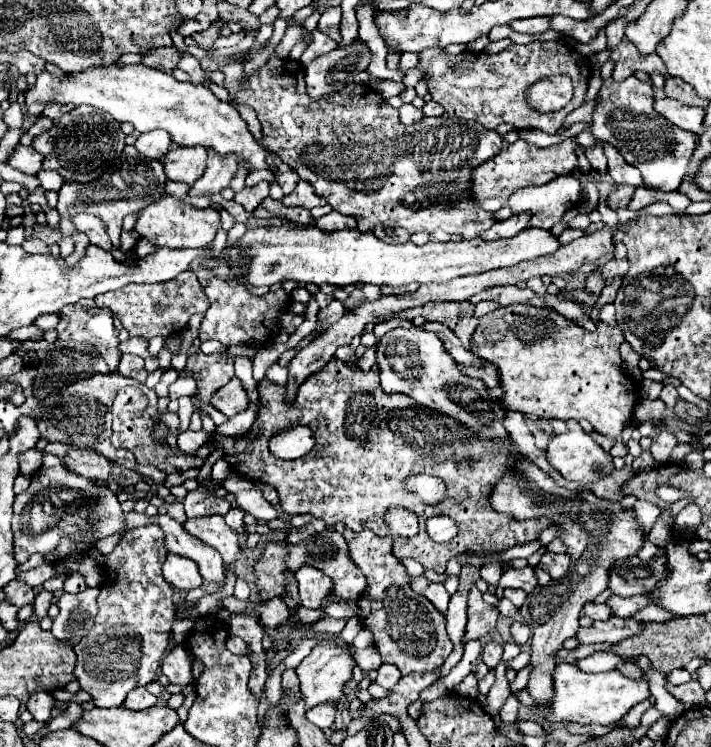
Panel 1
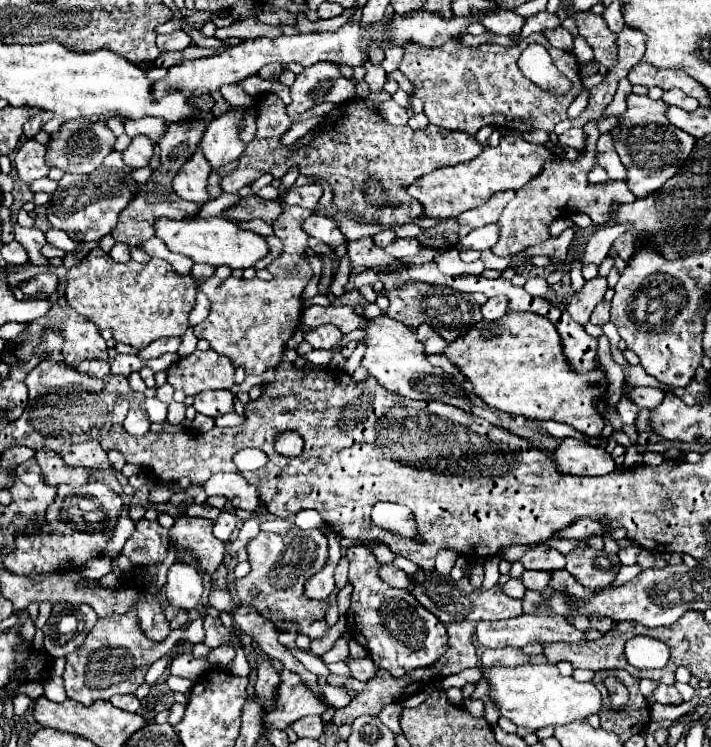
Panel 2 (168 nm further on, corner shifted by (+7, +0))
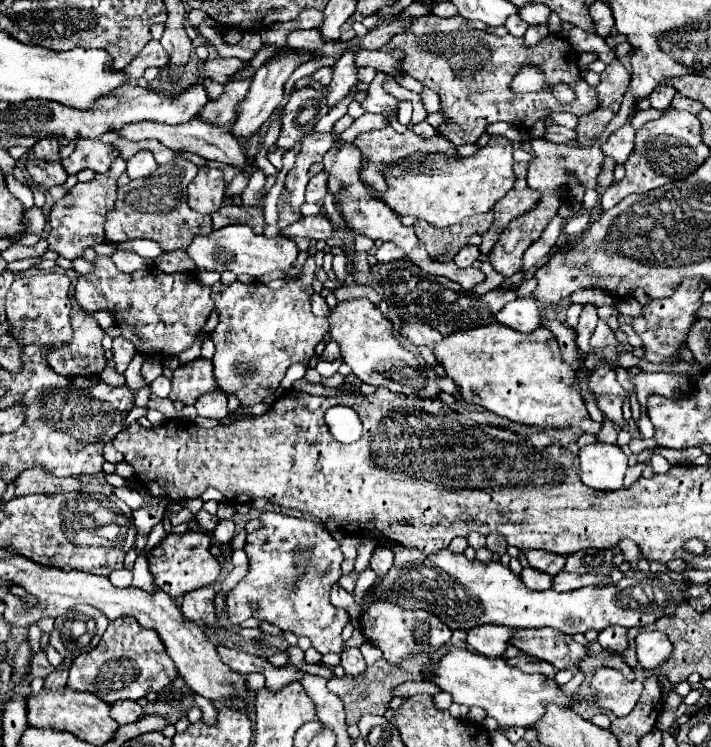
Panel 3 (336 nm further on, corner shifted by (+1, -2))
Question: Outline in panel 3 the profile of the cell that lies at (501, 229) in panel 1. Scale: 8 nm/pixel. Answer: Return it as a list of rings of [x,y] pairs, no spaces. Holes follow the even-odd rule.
[[[464,246],[464,248],[454,256],[454,262],[456,262],[458,268],[468,268],[468,266],[472,266],[472,262],[474,262],[478,256],[480,256],[480,252],[478,252],[476,246]]]

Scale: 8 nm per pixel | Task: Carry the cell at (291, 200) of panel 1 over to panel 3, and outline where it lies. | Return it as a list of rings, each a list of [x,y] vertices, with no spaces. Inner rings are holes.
[[[320,172],[314,178],[310,178],[308,188],[306,188],[306,202],[314,202],[314,204],[322,204],[324,196],[328,192],[328,174]]]

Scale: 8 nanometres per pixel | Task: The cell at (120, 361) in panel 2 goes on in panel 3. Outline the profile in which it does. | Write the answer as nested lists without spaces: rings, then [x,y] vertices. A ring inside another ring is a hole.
[[[114,338],[114,342],[112,342],[112,358],[114,358],[114,364],[116,364],[118,372],[124,372],[128,368],[134,354],[136,354],[136,348],[134,348],[134,344],[130,344],[130,340]]]

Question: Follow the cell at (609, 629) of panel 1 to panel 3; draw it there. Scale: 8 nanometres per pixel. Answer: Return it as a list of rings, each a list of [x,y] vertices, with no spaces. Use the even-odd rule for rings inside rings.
[[[478,626],[470,628],[466,636],[466,644],[476,650],[482,656],[498,658],[506,652],[506,646],[510,644],[514,630],[502,628],[502,626]]]

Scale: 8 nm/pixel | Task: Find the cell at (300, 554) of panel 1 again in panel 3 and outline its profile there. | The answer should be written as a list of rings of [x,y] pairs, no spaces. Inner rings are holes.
[[[262,512],[260,520],[264,526],[246,536],[244,552],[248,556],[250,570],[226,598],[226,612],[228,612],[230,622],[240,624],[248,616],[256,616],[258,620],[268,620],[270,624],[278,626],[280,630],[290,630],[296,636],[308,636],[312,646],[320,654],[328,654],[328,652],[342,654],[344,640],[340,634],[342,634],[344,626],[350,622],[350,618],[348,618],[346,610],[332,606],[330,598],[328,598],[330,586],[334,586],[338,582],[338,578],[342,576],[340,564],[344,560],[344,554],[340,550],[340,544],[332,538],[332,534],[326,530],[326,526],[322,522],[290,518],[284,514],[276,514],[276,512]],[[252,602],[256,602],[260,606],[258,612],[252,612]]]

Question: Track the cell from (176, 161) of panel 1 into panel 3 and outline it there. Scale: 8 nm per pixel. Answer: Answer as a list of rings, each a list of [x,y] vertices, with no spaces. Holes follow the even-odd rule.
[[[200,170],[188,186],[188,204],[200,214],[214,214],[224,204],[222,170]]]

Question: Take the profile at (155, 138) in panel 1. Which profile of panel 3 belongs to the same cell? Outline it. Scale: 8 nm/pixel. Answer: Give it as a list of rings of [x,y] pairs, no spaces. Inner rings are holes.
[[[142,150],[142,152],[138,152],[136,156],[132,156],[132,158],[128,160],[126,172],[128,172],[130,180],[136,180],[136,178],[146,178],[146,176],[150,176],[156,168],[158,168],[158,164],[156,164],[154,156],[152,156],[148,150]]]

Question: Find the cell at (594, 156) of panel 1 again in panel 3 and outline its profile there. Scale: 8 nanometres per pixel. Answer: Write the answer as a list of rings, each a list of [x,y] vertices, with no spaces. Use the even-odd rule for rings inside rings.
[[[548,124],[542,138],[548,140],[548,142],[554,142],[554,144],[564,144],[564,142],[568,142],[568,140],[574,140],[574,138],[576,138],[576,132],[570,130],[570,128],[564,128],[564,126]]]

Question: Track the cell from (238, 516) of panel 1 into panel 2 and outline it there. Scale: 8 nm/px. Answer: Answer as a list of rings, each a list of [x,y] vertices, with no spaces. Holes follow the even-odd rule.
[[[222,510],[220,516],[216,518],[216,524],[214,524],[214,536],[222,542],[228,542],[232,536],[232,530],[236,528],[236,520],[238,520],[238,516],[234,512]]]

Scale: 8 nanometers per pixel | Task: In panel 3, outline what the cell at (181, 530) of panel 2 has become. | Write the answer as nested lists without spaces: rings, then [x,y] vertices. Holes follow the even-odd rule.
[[[186,532],[186,534],[168,534],[158,546],[154,546],[146,558],[150,566],[150,574],[154,576],[154,582],[162,592],[166,592],[170,598],[180,598],[186,592],[192,592],[194,588],[202,588],[208,584],[214,584],[220,574],[218,560],[210,554],[210,536],[204,532]]]

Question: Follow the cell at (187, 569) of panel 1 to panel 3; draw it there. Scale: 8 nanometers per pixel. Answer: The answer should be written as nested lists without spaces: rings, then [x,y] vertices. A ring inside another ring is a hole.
[[[212,586],[198,588],[198,590],[184,594],[184,598],[182,598],[184,616],[198,624],[206,624],[206,626],[216,624],[218,618],[216,618],[216,610],[214,610],[214,596],[216,596],[216,592]]]

